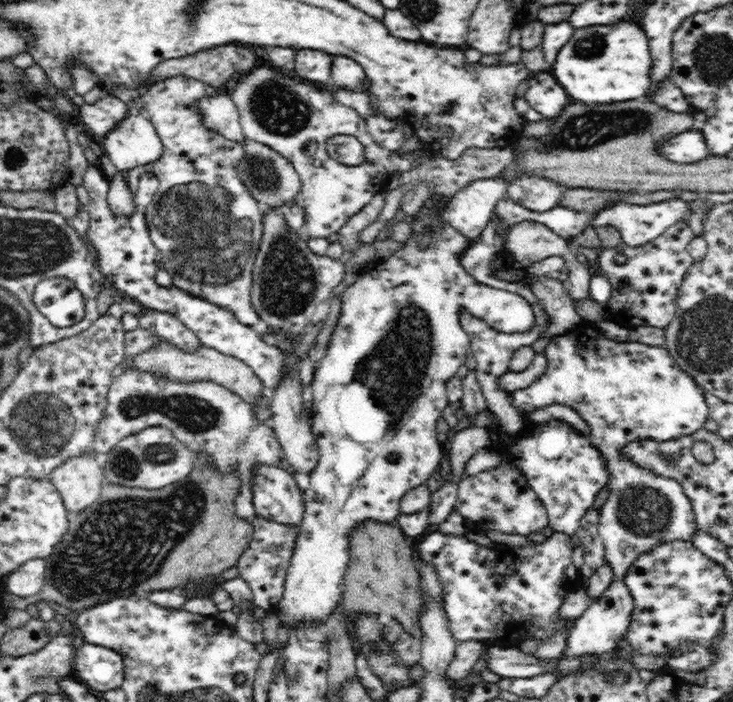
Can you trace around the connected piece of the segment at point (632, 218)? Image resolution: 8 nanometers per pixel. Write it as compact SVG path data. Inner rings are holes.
M675 199L653 203L649 206L628 205L616 202L612 206L608 206L607 209L602 209L599 213L596 213L589 227L595 228L601 225L612 225L620 230L624 245L637 248L647 246L658 236L661 236L660 234L664 233L665 230L668 230L668 227L673 226L679 221L684 221L689 215L688 202Z

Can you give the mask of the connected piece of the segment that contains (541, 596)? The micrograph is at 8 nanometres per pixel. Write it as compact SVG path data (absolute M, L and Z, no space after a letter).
M434 530L428 531L418 539L417 554L424 559L430 559L440 573L440 584L444 587L442 591L446 599L444 609L450 617L450 630L458 642L476 640L488 647L514 648L526 639L544 642L566 623L572 622L560 615L560 608L568 594L586 586L584 576L571 559L574 547L575 544L570 541L567 534L555 530L545 538L545 541L532 541L531 544L516 547L517 550L528 550L528 552L520 556L520 570L514 568L514 578L506 576L509 568L506 568L506 572L498 572L502 568L500 564L496 564L500 555L493 550L493 547L470 541L464 535L444 536Z

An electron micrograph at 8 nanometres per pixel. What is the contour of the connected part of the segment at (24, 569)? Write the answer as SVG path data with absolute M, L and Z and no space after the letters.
M32 559L23 562L8 575L7 590L14 596L32 596L45 585L46 561Z

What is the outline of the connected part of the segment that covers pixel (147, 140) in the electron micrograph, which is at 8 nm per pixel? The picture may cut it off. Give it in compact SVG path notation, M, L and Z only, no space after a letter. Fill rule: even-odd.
M140 114L124 118L99 141L104 154L123 173L156 162L164 152L156 129Z

